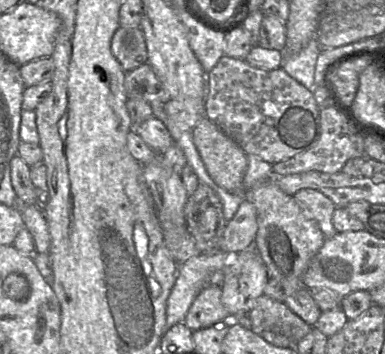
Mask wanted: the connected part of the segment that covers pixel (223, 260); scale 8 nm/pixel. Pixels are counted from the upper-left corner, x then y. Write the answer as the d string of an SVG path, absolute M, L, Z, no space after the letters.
M221 251L200 253L178 265L175 283L167 299L167 329L184 321L194 299L206 285L222 286L223 267L231 257Z

